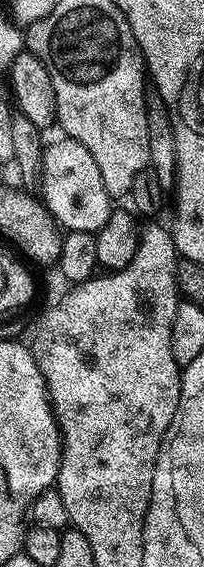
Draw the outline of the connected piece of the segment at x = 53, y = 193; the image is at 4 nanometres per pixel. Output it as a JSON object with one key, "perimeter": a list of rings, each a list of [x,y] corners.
{"perimeter":[[[60,140],[54,145],[49,143],[44,146],[40,190],[43,204],[62,230],[96,235],[115,212],[114,202],[107,187],[103,187],[103,175],[99,175],[99,166],[91,151],[87,151],[87,147],[78,141]]]}

